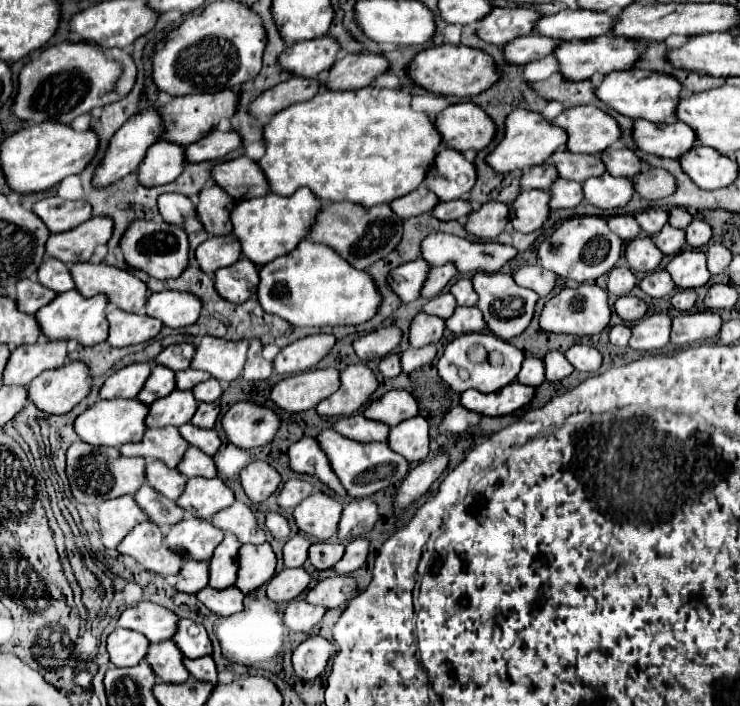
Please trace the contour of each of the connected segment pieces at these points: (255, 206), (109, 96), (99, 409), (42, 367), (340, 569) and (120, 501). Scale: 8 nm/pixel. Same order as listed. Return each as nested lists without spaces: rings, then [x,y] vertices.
[[[298,189],[292,197],[278,197],[268,193],[264,197],[238,201],[230,211],[232,235],[238,239],[242,255],[254,265],[266,265],[276,257],[290,253],[306,235],[314,223],[314,213],[318,213],[320,199],[310,193],[310,189]]]
[[[58,43],[30,59],[18,75],[18,93],[10,107],[20,121],[70,123],[76,115],[104,107],[130,93],[136,81],[136,65],[122,49],[102,49],[94,43]]]
[[[114,399],[114,401],[96,401],[92,407],[88,407],[86,411],[82,411],[76,421],[74,421],[74,431],[76,435],[90,443],[90,445],[106,445],[106,447],[120,447],[124,443],[132,443],[132,441],[140,441],[146,425],[144,419],[148,415],[148,407],[144,403],[140,403],[138,399]]]
[[[40,339],[34,345],[20,345],[8,359],[2,385],[28,385],[38,373],[58,369],[66,363],[66,341]]]
[[[358,537],[358,539],[350,541],[350,545],[346,545],[344,557],[334,565],[334,571],[338,575],[350,575],[352,571],[356,571],[364,565],[366,555],[368,555],[368,541],[364,537]]]
[[[132,495],[110,499],[98,505],[98,525],[102,531],[102,545],[106,549],[116,549],[134,525],[146,521],[146,513],[138,509]]]

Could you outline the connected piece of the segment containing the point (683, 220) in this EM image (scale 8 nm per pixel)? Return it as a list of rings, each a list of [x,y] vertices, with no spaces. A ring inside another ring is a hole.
[[[674,207],[674,209],[668,211],[668,223],[670,223],[672,227],[686,229],[686,225],[688,225],[690,221],[692,221],[692,215],[690,215],[686,209],[678,209],[678,207]]]

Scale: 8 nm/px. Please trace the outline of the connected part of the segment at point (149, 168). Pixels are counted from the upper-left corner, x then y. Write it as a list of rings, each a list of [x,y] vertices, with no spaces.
[[[156,141],[146,151],[146,157],[138,165],[138,181],[144,187],[158,187],[172,183],[184,169],[184,149],[166,141]]]

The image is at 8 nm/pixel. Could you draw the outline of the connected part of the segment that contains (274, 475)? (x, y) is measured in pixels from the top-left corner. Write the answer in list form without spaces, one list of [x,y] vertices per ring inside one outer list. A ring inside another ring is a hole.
[[[254,461],[240,471],[240,485],[250,501],[260,503],[268,499],[280,483],[280,475],[266,461]]]

